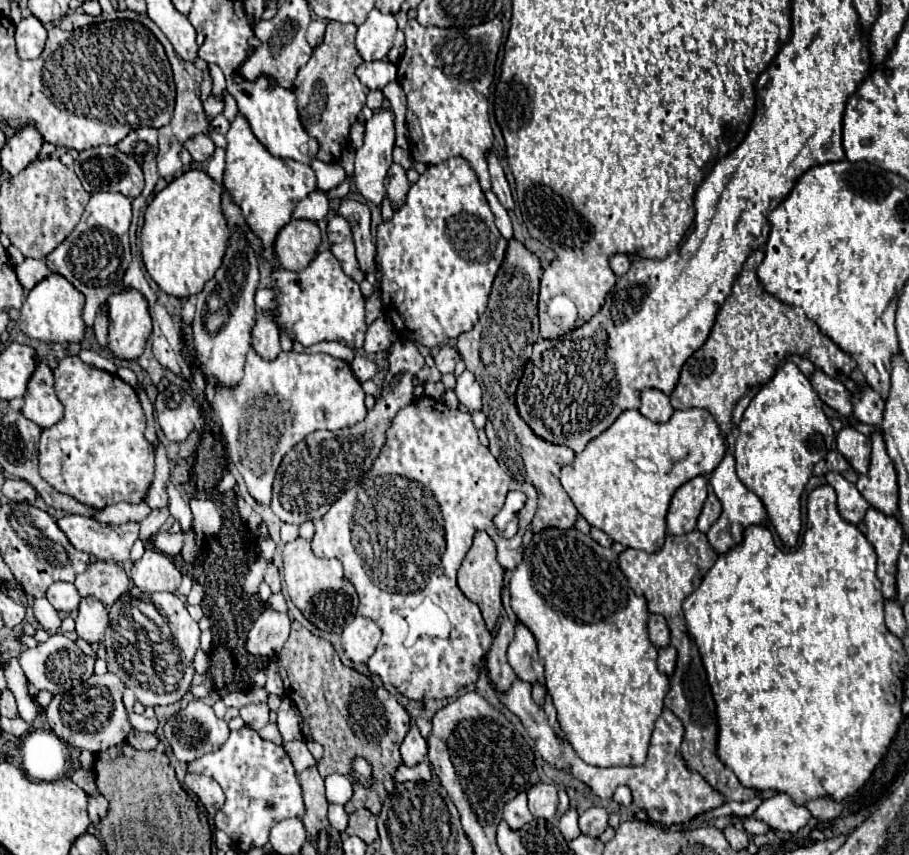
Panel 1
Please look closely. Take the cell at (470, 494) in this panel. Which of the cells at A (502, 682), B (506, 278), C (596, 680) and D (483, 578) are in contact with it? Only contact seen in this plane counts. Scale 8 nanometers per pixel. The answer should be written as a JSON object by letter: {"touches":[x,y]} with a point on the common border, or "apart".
{"A":{"touches":[488,651]},"B":{"touches":[516,481]},"C":{"touches":[519,562]},"D":{"touches":[461,564]}}

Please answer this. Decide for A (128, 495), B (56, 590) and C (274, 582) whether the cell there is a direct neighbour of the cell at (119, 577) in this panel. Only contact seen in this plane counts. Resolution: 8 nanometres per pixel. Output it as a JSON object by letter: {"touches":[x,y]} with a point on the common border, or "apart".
{"A":"apart","B":{"touches":[77,590]},"C":"apart"}

